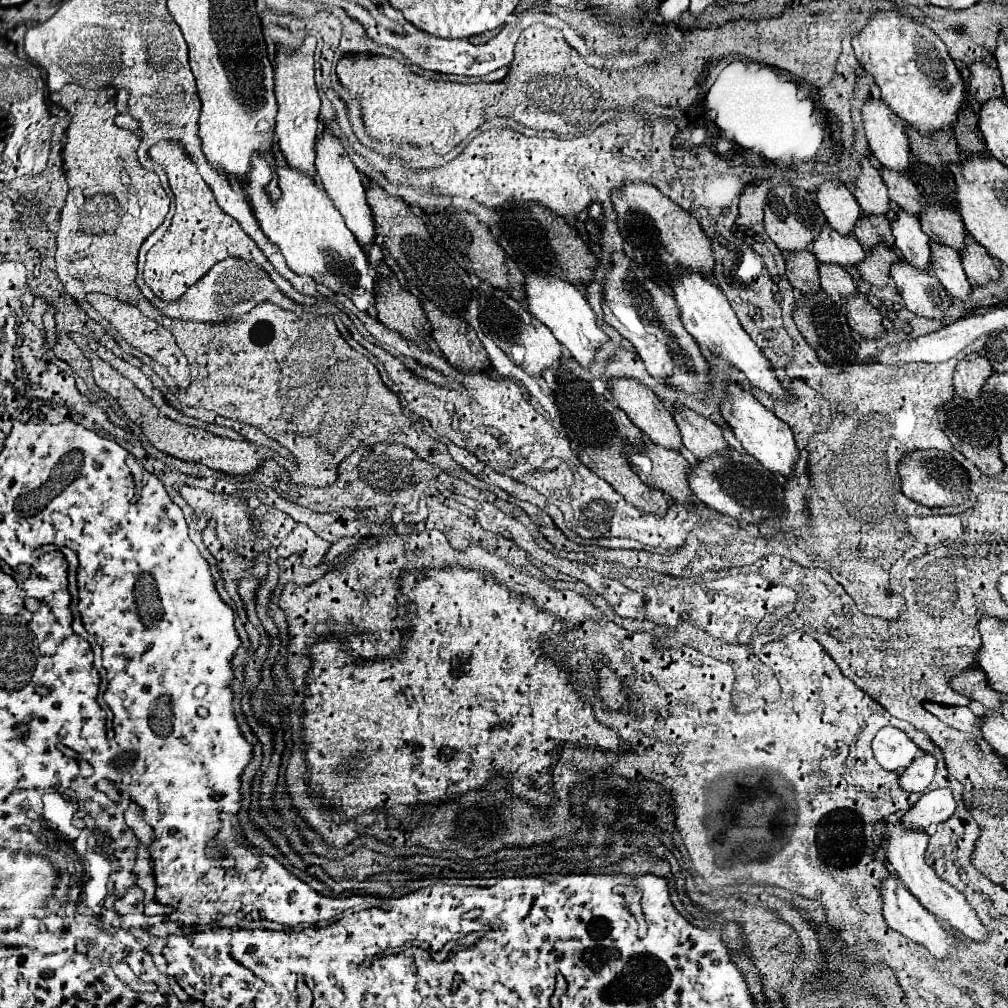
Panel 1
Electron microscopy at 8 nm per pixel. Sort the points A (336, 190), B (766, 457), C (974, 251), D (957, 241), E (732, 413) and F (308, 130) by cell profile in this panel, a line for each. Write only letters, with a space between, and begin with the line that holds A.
A
B E
C
D
F

